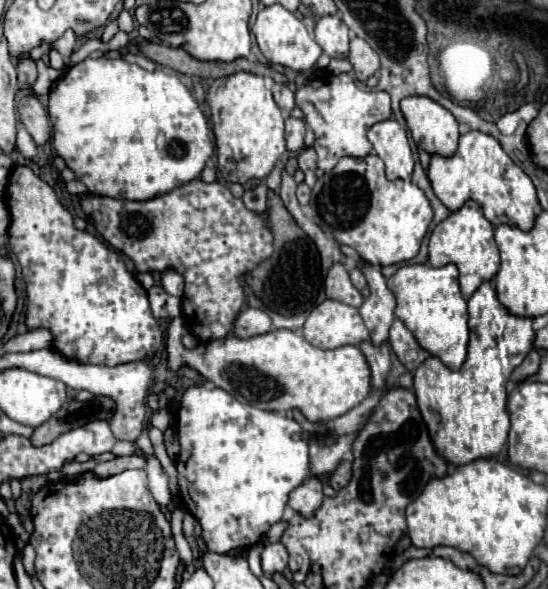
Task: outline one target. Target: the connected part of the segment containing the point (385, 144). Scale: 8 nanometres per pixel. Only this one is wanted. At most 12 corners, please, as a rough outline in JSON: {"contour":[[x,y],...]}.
{"contour":[[394,118],[374,124],[368,140],[388,180],[410,178],[414,158]]}

